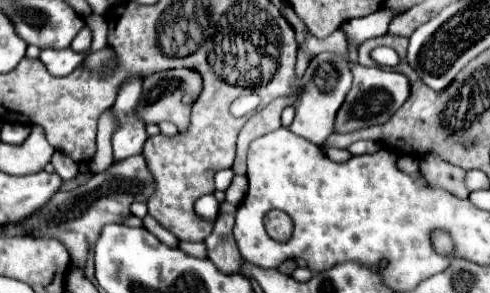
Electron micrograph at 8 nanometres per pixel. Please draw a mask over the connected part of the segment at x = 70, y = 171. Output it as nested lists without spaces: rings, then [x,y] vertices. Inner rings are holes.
[[[55,152],[55,156],[53,156],[53,166],[55,166],[55,172],[57,172],[63,180],[75,178],[77,172],[79,172],[79,166],[73,164],[73,160],[71,160],[69,156],[65,156],[63,152]]]

